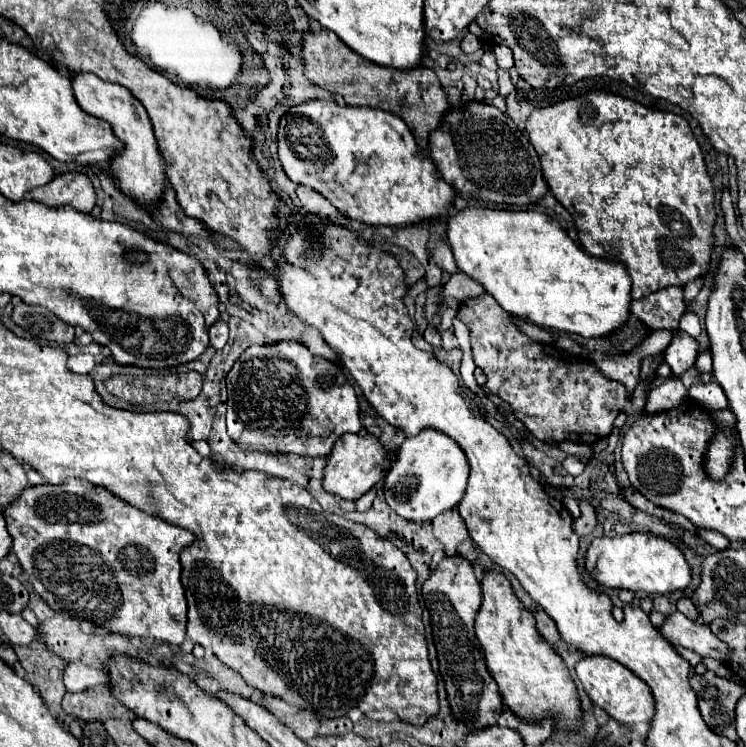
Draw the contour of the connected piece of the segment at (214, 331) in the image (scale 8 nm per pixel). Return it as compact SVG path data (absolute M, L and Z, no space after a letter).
M218 319L212 327L210 327L210 345L214 347L214 349L222 349L224 345L226 345L226 341L228 341L228 323L226 321L222 321L222 319Z

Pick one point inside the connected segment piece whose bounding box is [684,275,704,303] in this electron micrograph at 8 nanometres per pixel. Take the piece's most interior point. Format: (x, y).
(691, 290)

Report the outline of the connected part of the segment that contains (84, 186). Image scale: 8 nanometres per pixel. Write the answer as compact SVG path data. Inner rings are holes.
M76 171L55 176L45 186L33 189L29 197L51 207L72 205L84 213L90 213L96 201L92 181Z

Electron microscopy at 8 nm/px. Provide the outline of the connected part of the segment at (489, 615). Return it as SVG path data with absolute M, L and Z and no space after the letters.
M486 571L482 581L482 607L476 617L476 635L484 651L486 667L498 683L504 705L518 719L558 719L558 727L572 731L582 719L580 697L568 675L566 663L554 647L536 631L534 617L512 593L510 581L498 571Z

